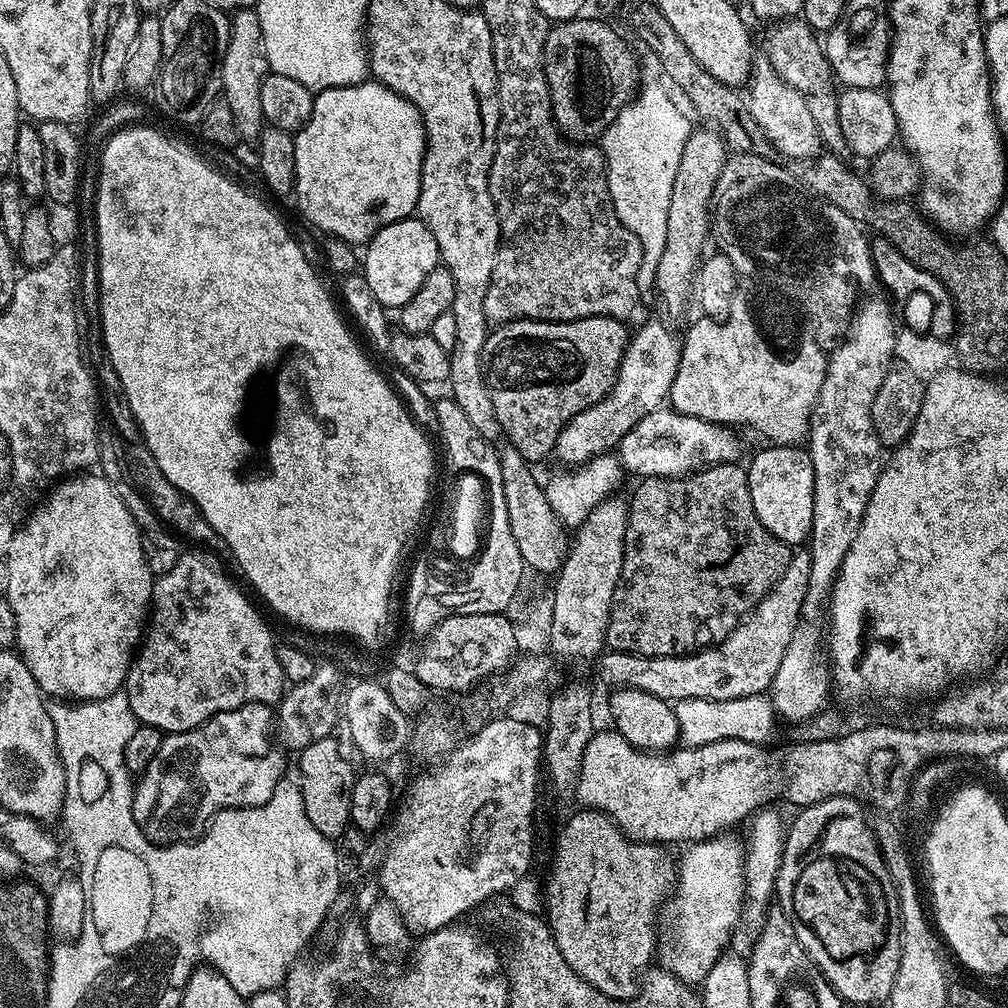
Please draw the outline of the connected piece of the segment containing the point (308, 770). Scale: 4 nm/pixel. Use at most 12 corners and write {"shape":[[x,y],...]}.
{"shape":[[332,736],[298,752],[306,818],[333,842],[350,827],[357,769]]}

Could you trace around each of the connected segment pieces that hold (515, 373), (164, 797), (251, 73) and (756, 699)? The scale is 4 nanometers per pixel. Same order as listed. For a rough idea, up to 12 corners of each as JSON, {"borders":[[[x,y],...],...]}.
{"borders":[[[512,320],[484,381],[507,443],[551,457],[608,395],[624,320]],[[247,704],[165,735],[132,813],[192,842],[285,779],[274,712]],[[233,11],[222,62],[222,100],[241,141],[266,126],[269,75],[258,14]],[[772,697],[675,701],[679,743],[764,746],[778,725]]]}

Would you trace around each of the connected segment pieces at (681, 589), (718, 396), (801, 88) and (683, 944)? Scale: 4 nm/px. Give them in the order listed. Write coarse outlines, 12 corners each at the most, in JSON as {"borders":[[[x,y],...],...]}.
{"borders":[[[747,471],[630,495],[607,647],[719,642],[786,574]],[[736,304],[683,333],[671,409],[807,441],[828,356],[780,363]],[[802,18],[764,36],[763,55],[808,99],[821,145],[847,153],[832,67]],[[732,834],[678,856],[672,936],[658,954],[696,986],[744,910]]]}

